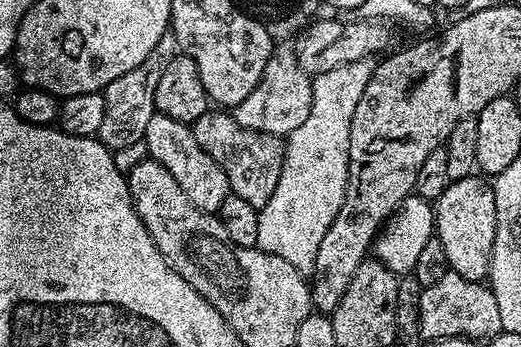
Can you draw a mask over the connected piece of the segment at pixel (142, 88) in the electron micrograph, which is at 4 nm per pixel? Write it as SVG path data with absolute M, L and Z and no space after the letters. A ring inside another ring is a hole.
M171 31L155 43L155 51L142 65L135 67L135 71L127 71L127 75L119 75L105 90L105 114L103 123L99 127L97 137L111 151L117 149L129 149L132 145L140 146L145 139L147 123L151 123L154 113L157 112L155 107L155 86L158 85L164 69L171 64L171 59L179 56L177 40Z

